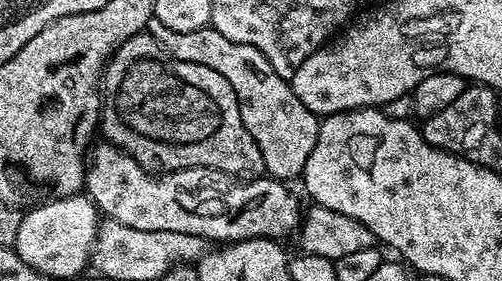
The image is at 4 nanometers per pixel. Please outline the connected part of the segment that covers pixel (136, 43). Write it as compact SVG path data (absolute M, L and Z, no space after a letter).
M148 32L131 36L131 40L117 47L113 57L106 62L99 130L112 146L118 146L124 154L131 155L151 174L170 174L172 170L200 166L232 174L238 180L259 178L265 174L263 152L259 152L259 144L255 144L251 132L247 132L243 124L231 84L223 80L219 72L203 64L169 57Z

